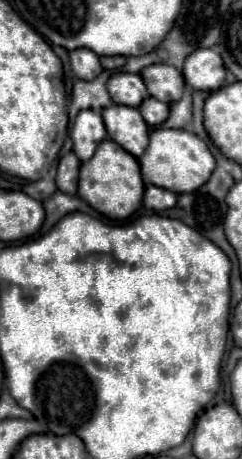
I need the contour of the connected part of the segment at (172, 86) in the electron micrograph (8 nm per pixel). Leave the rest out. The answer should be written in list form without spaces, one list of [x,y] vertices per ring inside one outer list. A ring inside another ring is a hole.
[[[157,63],[157,65],[149,65],[141,71],[141,77],[147,85],[147,91],[151,97],[163,101],[163,103],[175,103],[181,99],[183,95],[183,75],[179,69],[175,69],[173,65],[165,65],[165,63]]]

